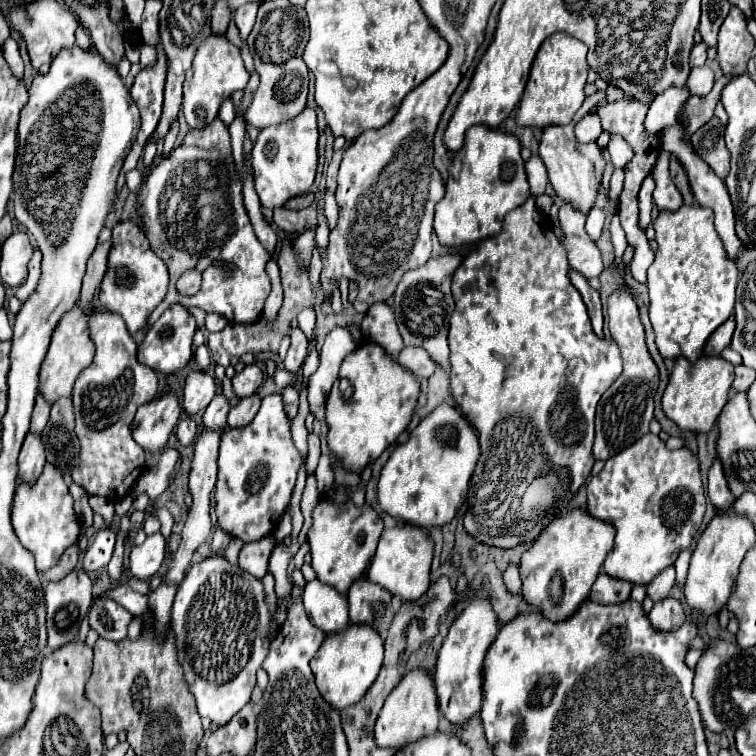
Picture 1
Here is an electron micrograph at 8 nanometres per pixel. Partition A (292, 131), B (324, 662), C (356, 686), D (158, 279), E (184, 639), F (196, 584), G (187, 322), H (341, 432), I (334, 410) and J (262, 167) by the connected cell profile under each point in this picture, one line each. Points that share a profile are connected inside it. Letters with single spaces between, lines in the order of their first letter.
A J
B C
D
E F
G
H I

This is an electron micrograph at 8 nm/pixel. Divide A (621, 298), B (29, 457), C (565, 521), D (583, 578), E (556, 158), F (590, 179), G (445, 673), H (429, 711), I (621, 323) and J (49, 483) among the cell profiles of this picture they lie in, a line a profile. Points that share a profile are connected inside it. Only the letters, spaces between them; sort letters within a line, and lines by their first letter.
A I
B
C D
E F
G
H
J

